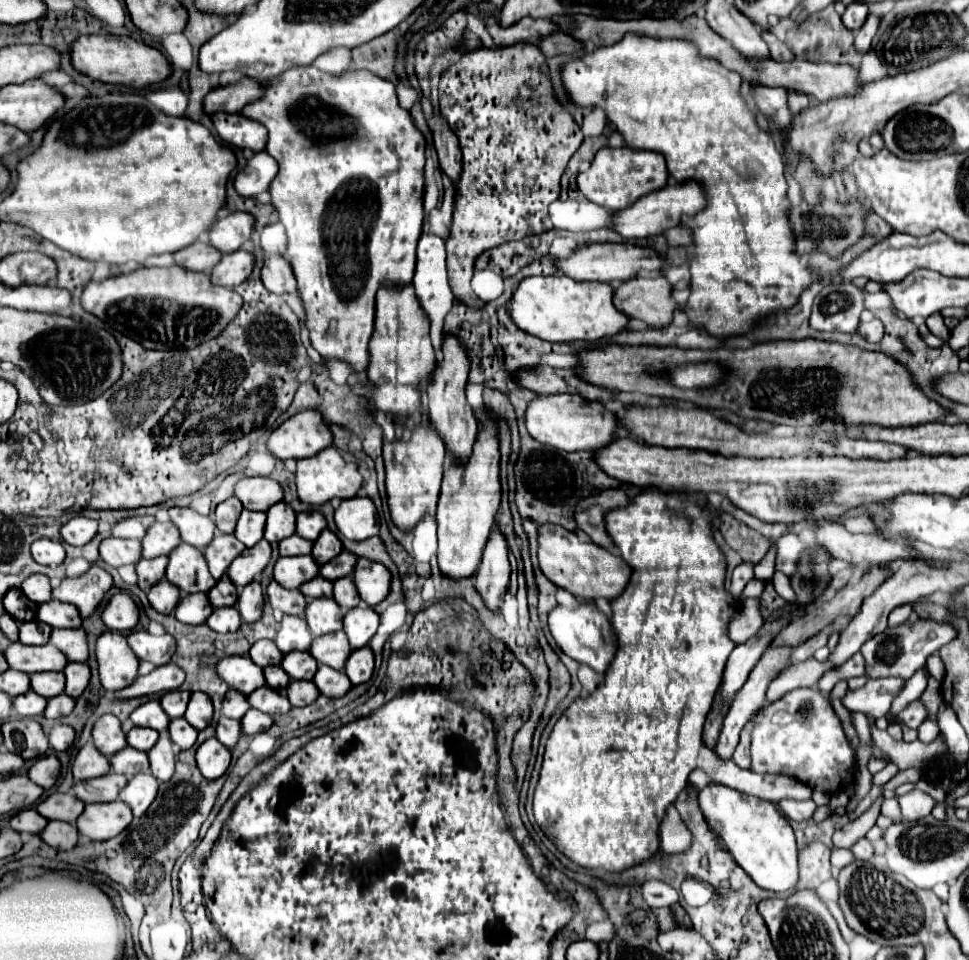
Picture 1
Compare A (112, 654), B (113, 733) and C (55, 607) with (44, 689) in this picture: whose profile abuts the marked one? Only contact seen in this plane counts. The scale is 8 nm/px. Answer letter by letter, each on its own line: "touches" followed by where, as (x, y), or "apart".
A: apart
B: apart
C: apart

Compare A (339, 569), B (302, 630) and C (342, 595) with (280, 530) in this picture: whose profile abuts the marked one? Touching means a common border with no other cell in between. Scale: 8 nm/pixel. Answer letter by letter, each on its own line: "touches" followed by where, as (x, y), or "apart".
A: apart
B: apart
C: apart

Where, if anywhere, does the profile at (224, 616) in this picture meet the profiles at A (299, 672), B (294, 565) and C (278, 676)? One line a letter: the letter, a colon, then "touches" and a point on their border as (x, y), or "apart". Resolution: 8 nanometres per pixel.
A: apart
B: apart
C: apart

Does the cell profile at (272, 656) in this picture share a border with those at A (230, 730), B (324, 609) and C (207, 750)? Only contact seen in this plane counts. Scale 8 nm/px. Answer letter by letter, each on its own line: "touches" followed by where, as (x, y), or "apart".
A: apart
B: apart
C: apart

